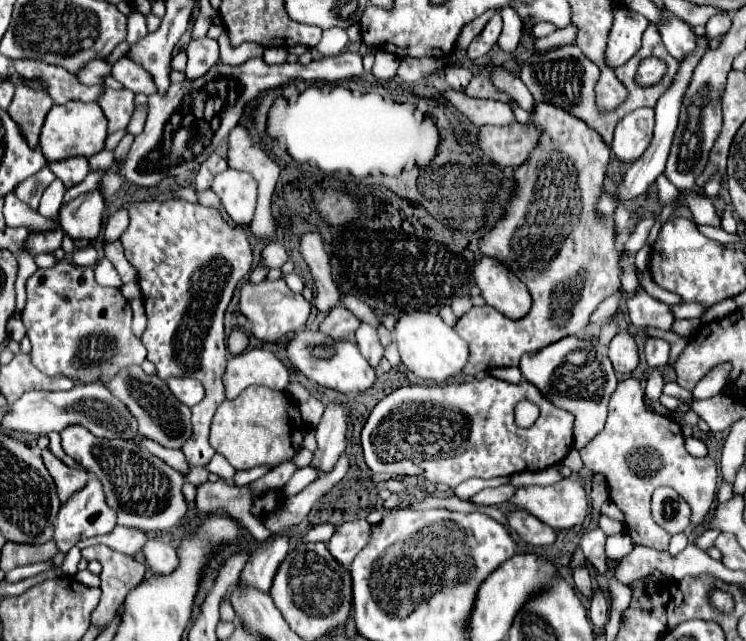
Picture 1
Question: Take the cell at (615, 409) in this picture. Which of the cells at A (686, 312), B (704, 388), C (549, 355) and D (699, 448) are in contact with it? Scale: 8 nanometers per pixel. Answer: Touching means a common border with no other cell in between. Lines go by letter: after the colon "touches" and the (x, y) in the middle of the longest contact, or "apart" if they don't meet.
A: apart
B: apart
C: touches (606, 416)
D: touches (689, 452)

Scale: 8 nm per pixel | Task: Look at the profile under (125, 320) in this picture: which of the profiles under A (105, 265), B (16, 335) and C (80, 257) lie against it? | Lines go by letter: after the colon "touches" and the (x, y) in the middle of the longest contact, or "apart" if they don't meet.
A: touches (102, 284)
B: touches (23, 324)
C: touches (79, 266)

